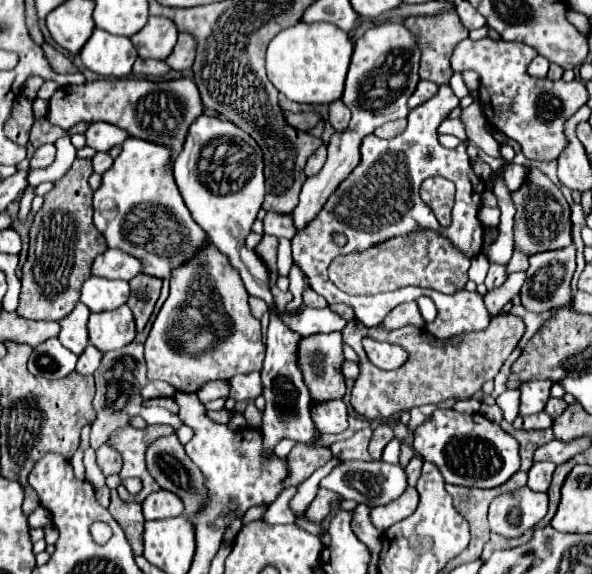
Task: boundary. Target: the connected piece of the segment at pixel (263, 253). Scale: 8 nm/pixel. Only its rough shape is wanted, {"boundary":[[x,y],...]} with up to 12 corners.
{"boundary":[[264,234],[256,252],[266,262],[270,278],[276,274],[278,238]]}

